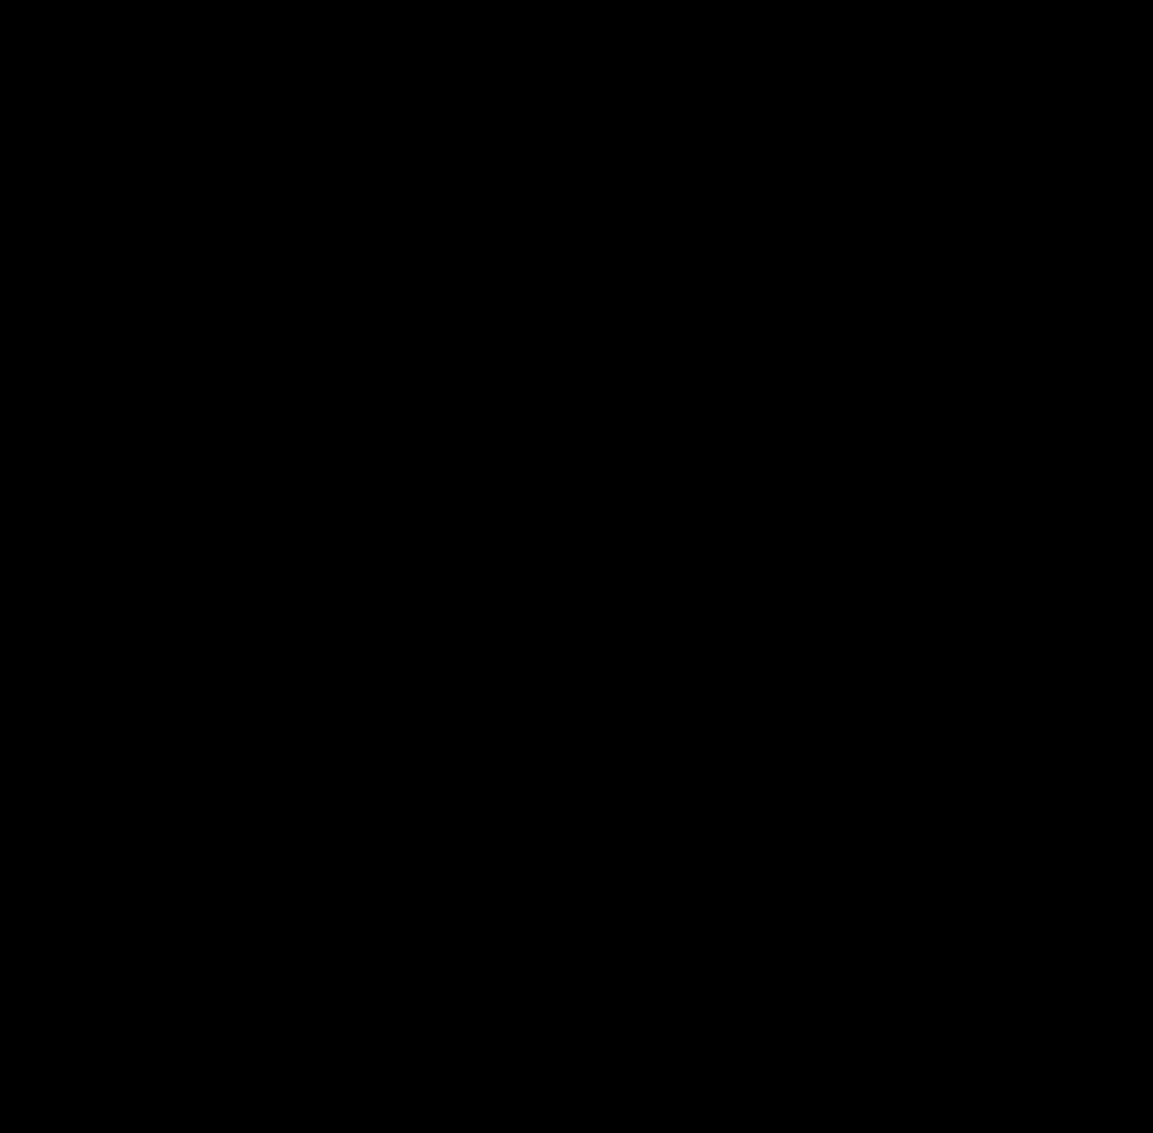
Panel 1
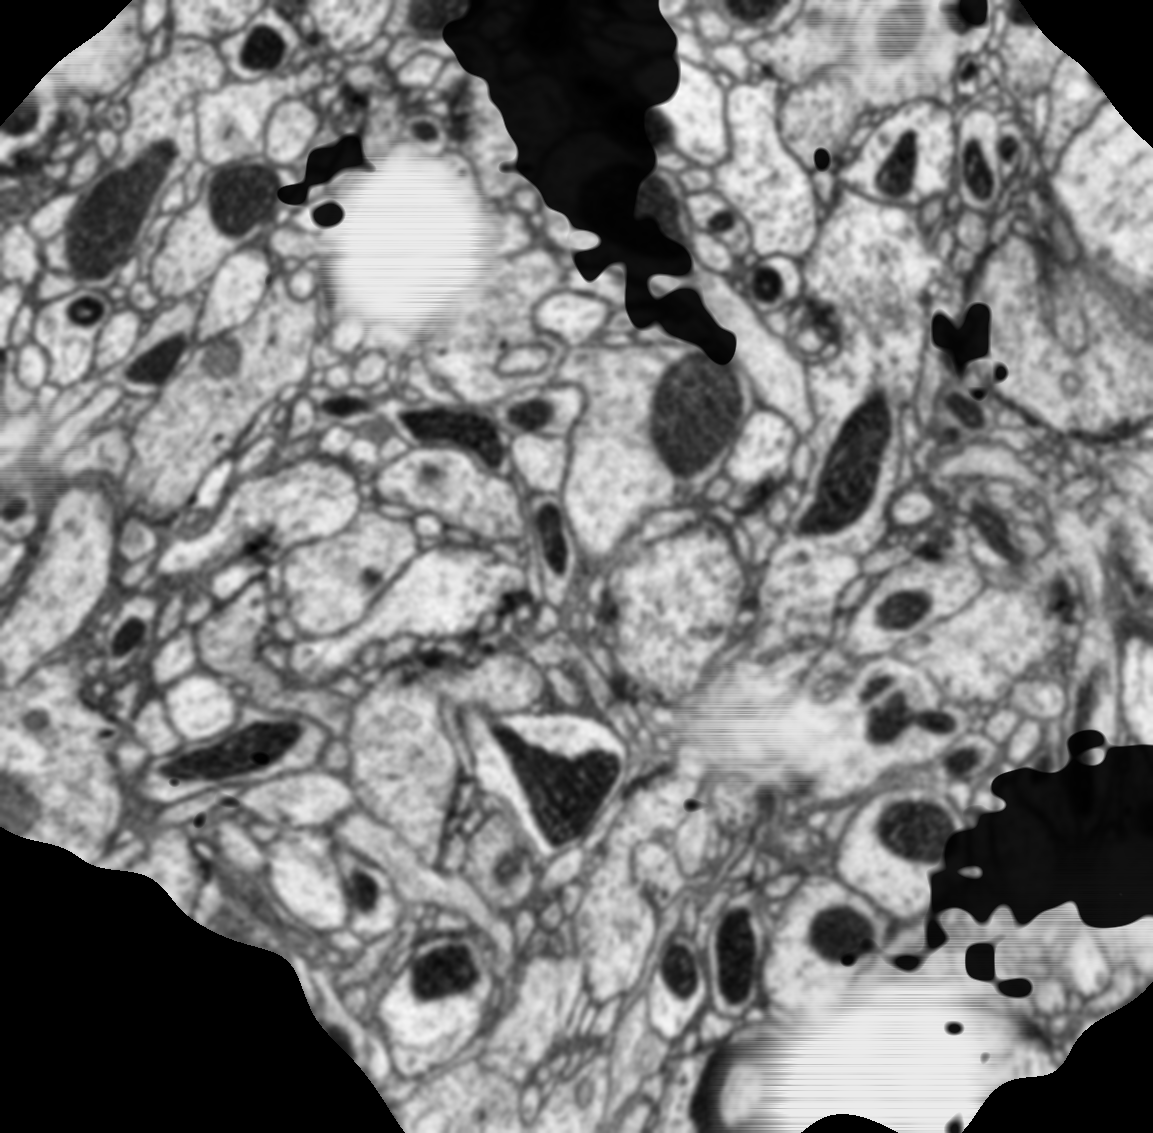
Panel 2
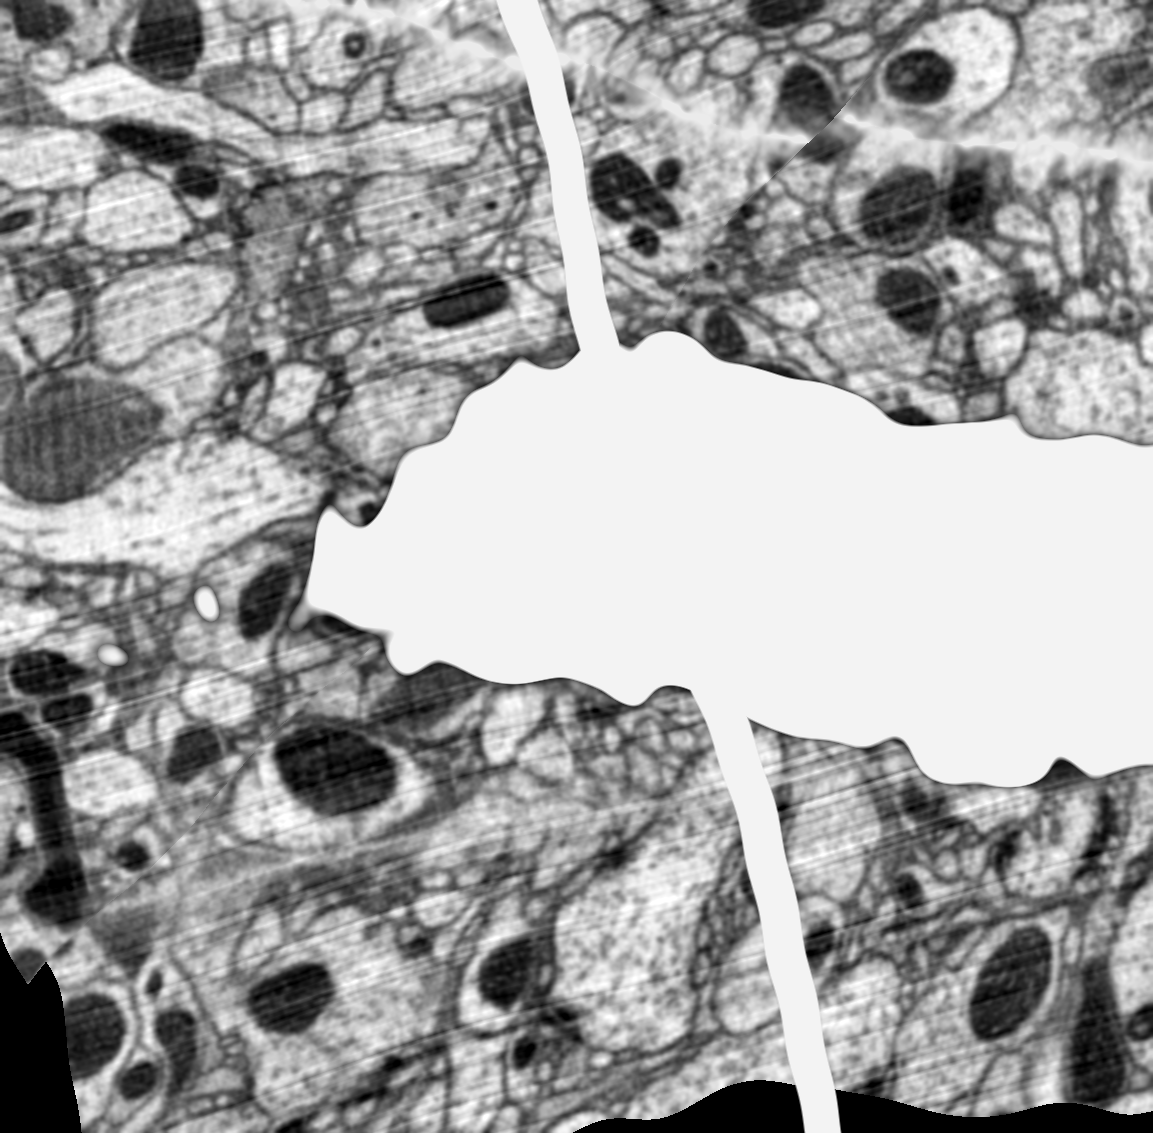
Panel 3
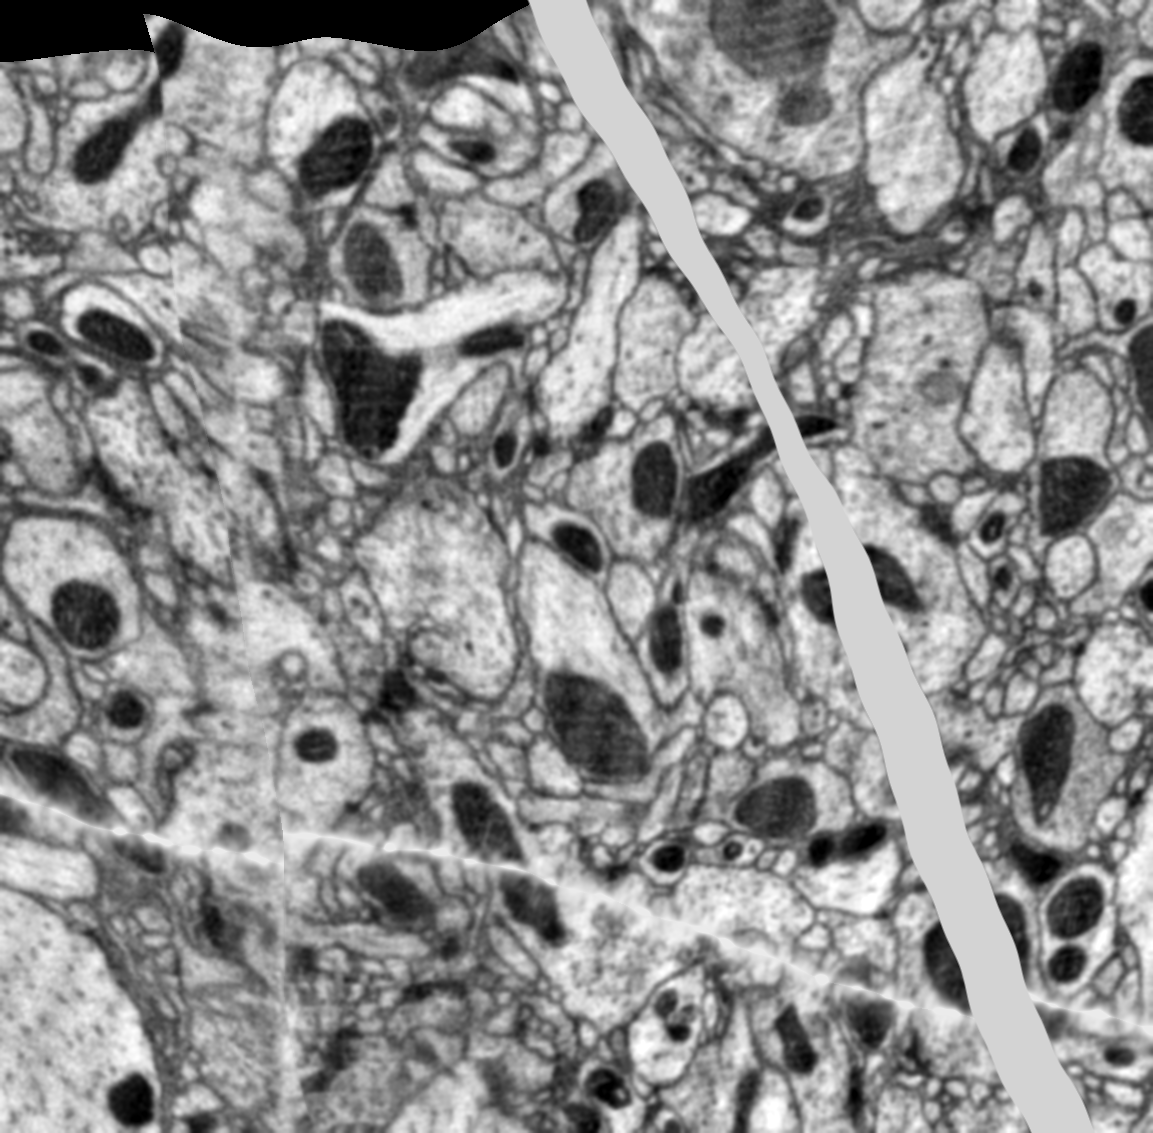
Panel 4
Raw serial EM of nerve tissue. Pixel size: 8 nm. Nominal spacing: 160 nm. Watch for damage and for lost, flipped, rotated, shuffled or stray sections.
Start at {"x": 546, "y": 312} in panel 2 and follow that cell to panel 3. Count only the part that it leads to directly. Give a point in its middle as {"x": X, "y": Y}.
{"x": 791, "y": 306}

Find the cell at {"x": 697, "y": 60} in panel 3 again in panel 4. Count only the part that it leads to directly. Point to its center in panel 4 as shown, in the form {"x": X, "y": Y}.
{"x": 987, "y": 661}

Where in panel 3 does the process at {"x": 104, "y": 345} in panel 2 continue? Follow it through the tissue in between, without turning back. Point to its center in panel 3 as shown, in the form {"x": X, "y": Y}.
{"x": 319, "y": 113}

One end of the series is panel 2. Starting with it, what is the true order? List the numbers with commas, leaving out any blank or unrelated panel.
2, 4, 3

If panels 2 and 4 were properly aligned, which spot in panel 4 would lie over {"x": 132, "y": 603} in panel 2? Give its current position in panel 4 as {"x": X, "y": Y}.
{"x": 838, "y": 224}

